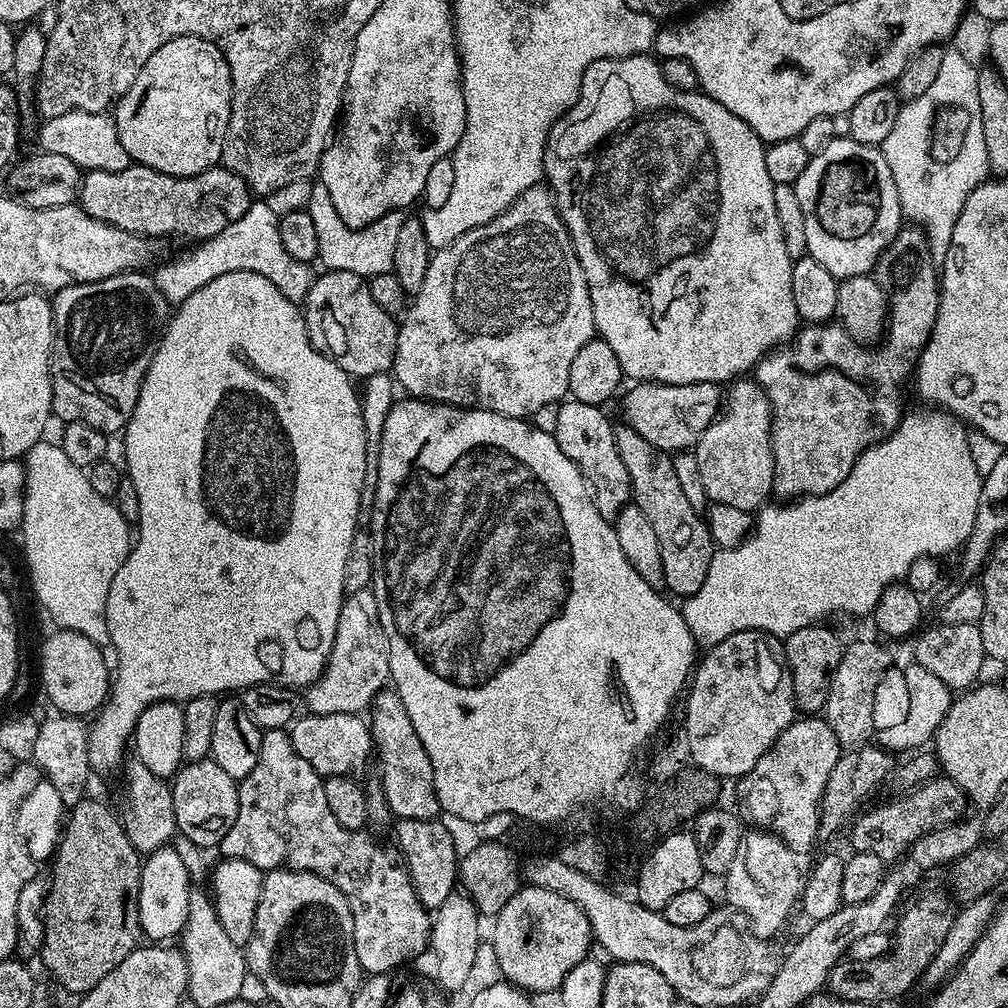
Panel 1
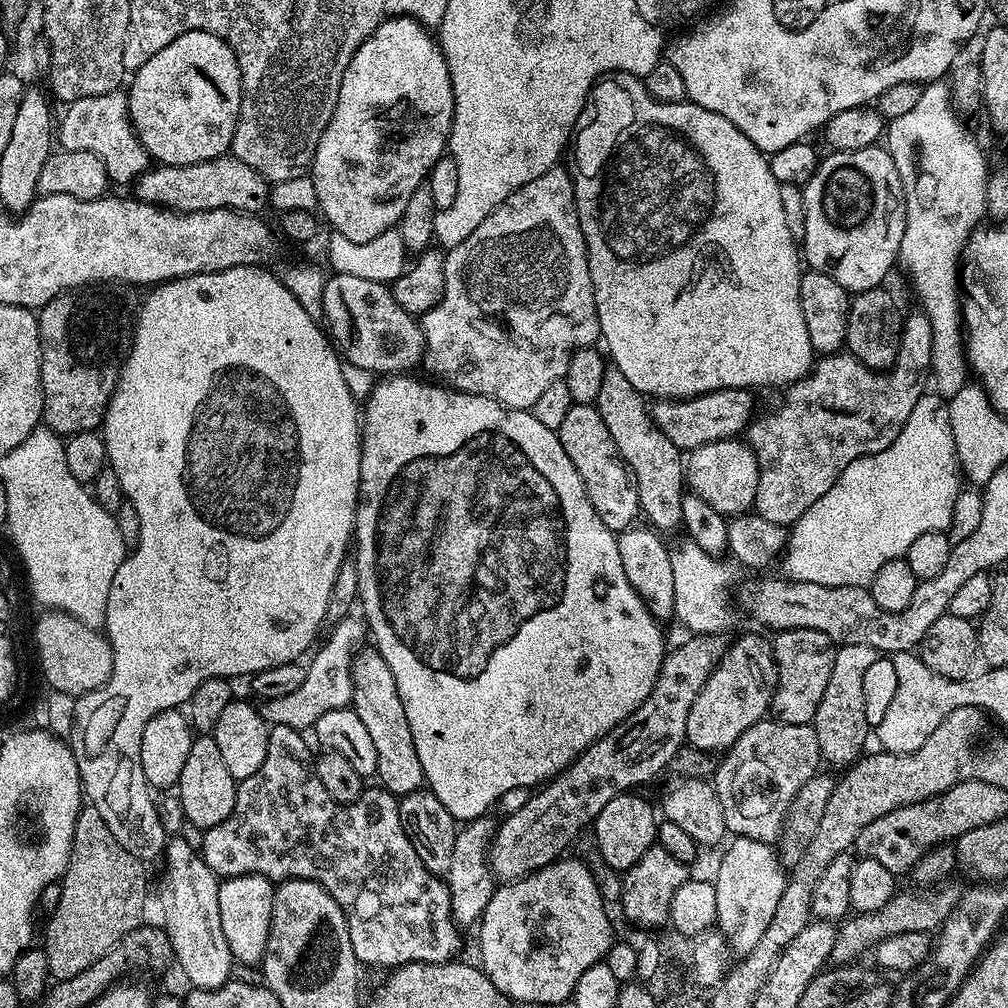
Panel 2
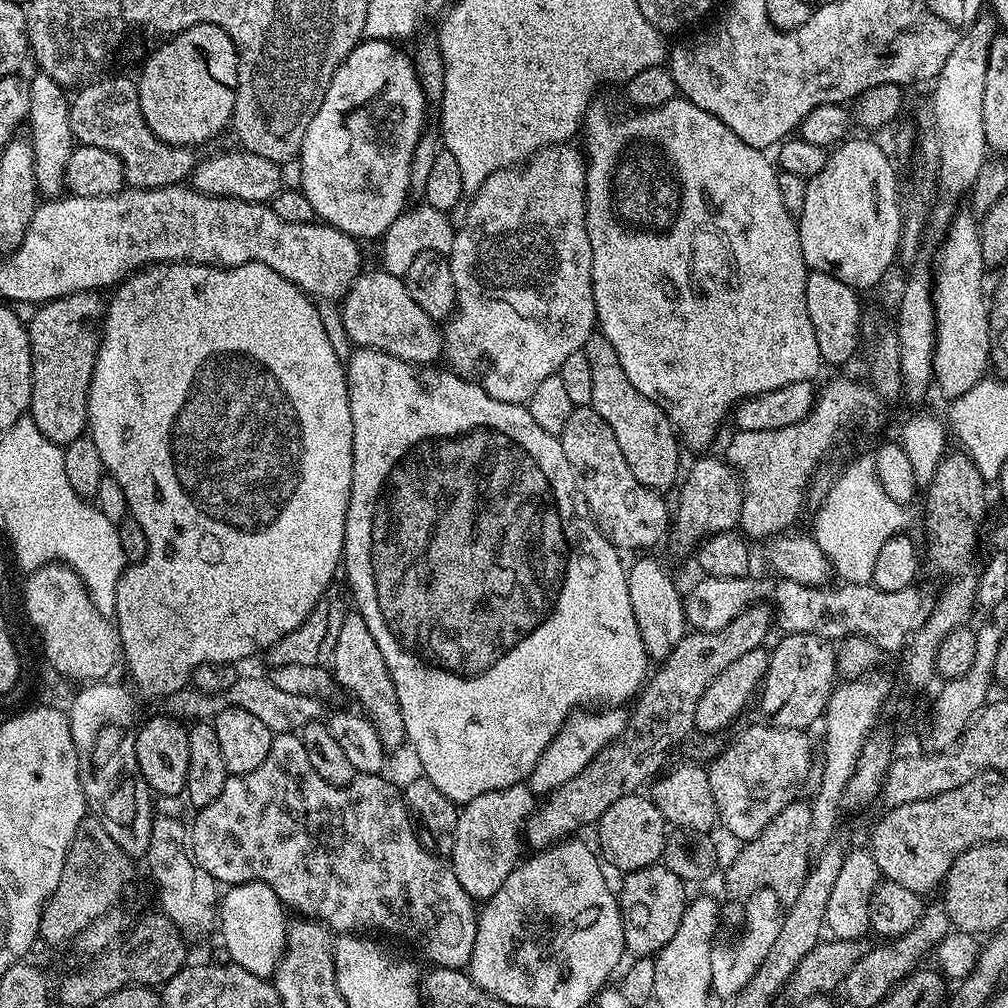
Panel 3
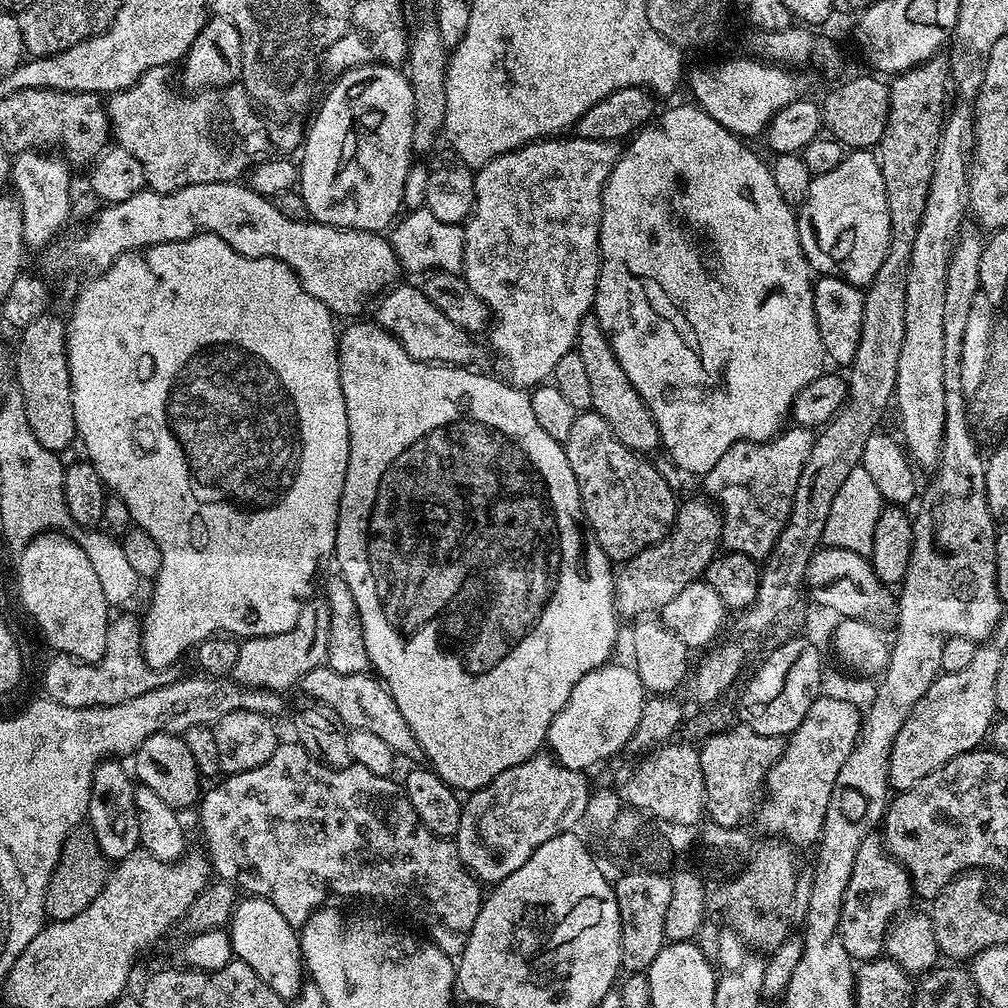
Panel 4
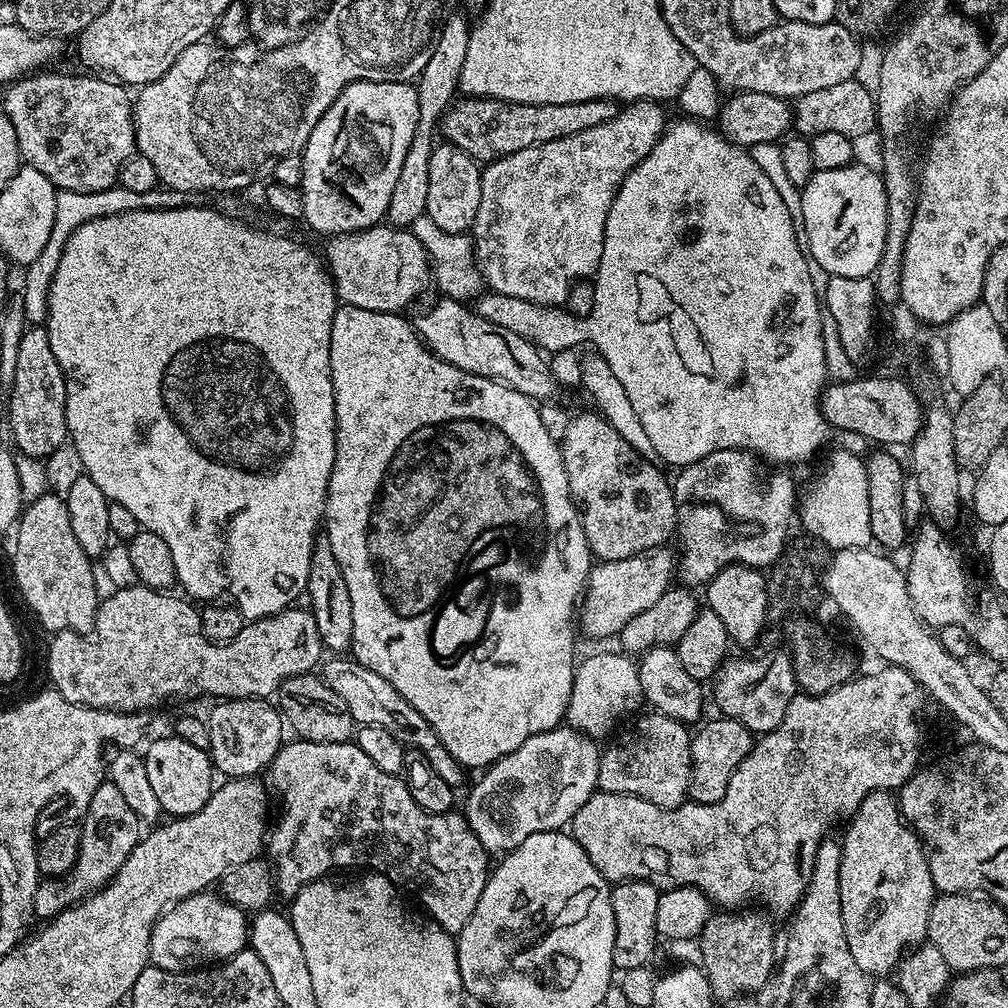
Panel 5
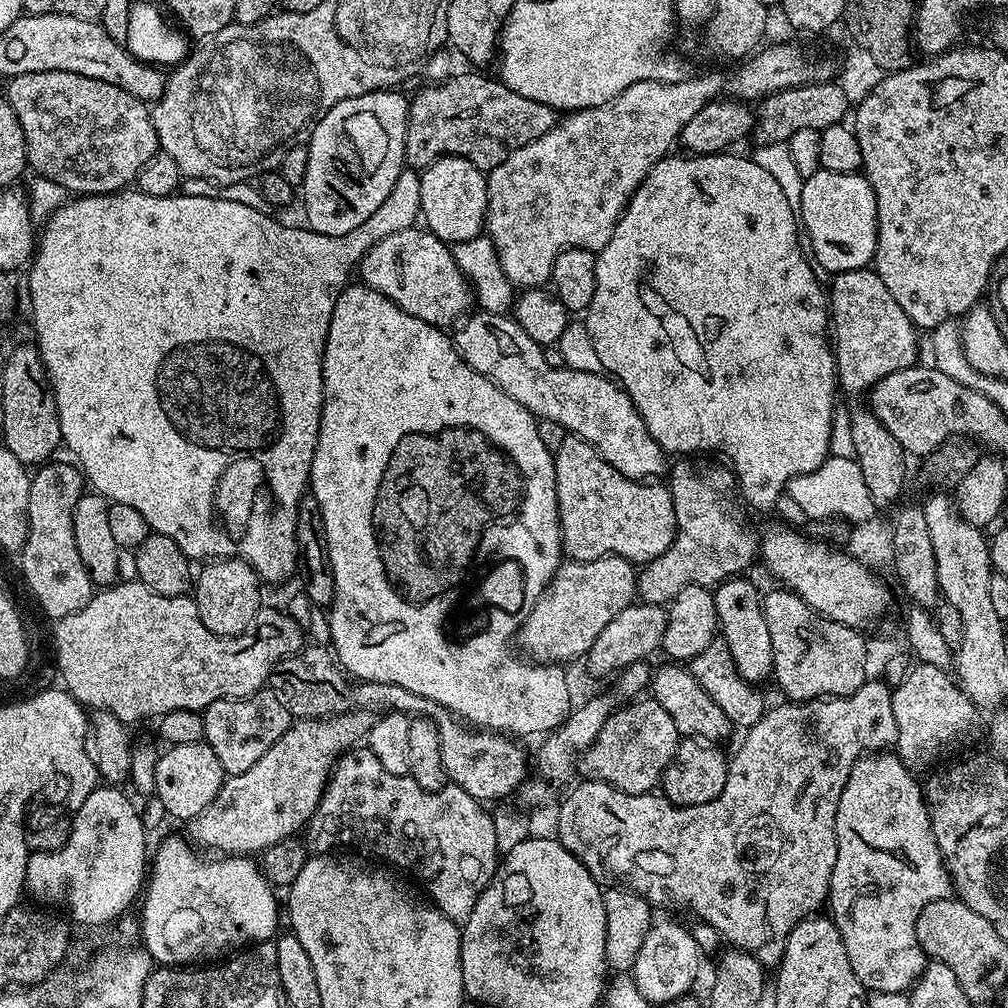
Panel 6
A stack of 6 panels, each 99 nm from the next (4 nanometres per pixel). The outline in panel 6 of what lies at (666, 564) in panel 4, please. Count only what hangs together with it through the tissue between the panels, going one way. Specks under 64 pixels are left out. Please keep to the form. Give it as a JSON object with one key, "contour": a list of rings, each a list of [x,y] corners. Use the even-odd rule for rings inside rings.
{"contour":[[[603,556],[597,560],[569,559],[561,563],[534,610],[530,610],[528,621],[519,630],[519,651],[533,661],[554,665],[564,662],[560,660],[587,657],[590,646],[594,646],[598,634],[606,630],[614,614],[622,614],[622,610],[637,599],[637,579],[637,569],[621,556]]]}

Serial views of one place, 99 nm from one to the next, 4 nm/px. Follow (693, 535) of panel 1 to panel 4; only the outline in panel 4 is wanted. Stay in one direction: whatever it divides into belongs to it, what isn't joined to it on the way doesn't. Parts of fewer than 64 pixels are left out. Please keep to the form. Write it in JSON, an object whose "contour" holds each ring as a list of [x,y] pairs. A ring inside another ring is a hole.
{"contour":[[[589,318],[581,322],[576,335],[577,352],[587,371],[587,379],[591,389],[591,411],[597,412],[614,430],[618,442],[625,444],[629,450],[637,454],[652,454],[655,448],[661,447],[658,434],[658,422],[654,422],[654,414],[646,406],[642,394],[634,390],[630,378],[626,378],[626,370],[622,370],[622,362],[618,362],[618,354],[614,354],[614,346],[610,346],[610,338],[602,330],[599,320]]]}

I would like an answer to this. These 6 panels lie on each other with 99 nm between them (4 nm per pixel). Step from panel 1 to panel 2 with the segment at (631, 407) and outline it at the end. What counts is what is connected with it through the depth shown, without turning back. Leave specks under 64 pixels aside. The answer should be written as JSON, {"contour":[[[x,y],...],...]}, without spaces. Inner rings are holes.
{"contour":[[[723,388],[701,396],[690,396],[687,400],[657,399],[650,411],[658,430],[662,430],[676,448],[691,450],[710,442],[739,437],[751,425],[757,411],[752,396],[753,393],[746,388]]]}

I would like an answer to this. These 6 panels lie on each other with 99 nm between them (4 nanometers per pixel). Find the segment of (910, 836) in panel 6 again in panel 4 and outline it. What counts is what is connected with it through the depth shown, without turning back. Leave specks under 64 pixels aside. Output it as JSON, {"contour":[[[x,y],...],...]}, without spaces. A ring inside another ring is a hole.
{"contour":[[[869,834],[862,842],[862,846],[858,846],[858,854],[854,858],[854,870],[850,874],[850,882],[846,886],[846,894],[840,911],[842,946],[846,946],[848,955],[852,957],[853,961],[875,960],[881,955],[884,936],[892,925],[892,919],[905,911],[911,905],[908,904],[911,900],[914,900],[912,877],[893,856],[888,855],[882,847],[881,837],[876,834]]]}

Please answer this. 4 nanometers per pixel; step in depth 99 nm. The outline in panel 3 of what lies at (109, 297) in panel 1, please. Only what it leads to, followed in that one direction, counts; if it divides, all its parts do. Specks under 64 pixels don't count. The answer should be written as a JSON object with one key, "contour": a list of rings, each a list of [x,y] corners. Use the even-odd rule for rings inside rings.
{"contour":[[[99,291],[75,292],[47,301],[33,311],[32,321],[26,324],[32,359],[30,415],[38,430],[61,446],[85,435],[88,426],[88,387],[100,349],[106,307],[100,296]]]}

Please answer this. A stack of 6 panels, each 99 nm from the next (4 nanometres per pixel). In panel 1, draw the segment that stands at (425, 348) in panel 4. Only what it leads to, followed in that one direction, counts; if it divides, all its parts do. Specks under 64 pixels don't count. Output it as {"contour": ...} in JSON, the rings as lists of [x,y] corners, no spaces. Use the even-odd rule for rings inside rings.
{"contour":[[[331,270],[323,274],[315,277],[302,303],[310,342],[353,378],[388,372],[396,357],[397,321],[374,302],[365,277]]]}

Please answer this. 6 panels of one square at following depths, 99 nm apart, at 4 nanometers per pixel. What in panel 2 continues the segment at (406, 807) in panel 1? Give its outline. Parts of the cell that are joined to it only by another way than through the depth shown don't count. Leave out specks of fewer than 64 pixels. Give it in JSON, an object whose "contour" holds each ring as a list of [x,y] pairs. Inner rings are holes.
{"contour":[[[375,647],[366,648],[352,665],[350,706],[356,711],[358,718],[362,718],[366,731],[370,733],[370,739],[374,741],[374,751],[378,754],[375,779],[379,787],[399,798],[411,792],[419,792],[425,787],[424,771],[422,762],[418,762],[418,750],[414,750],[410,722],[406,722],[406,709],[402,706],[402,698],[398,698],[394,674],[390,674],[390,666],[386,666],[386,662]]]}

